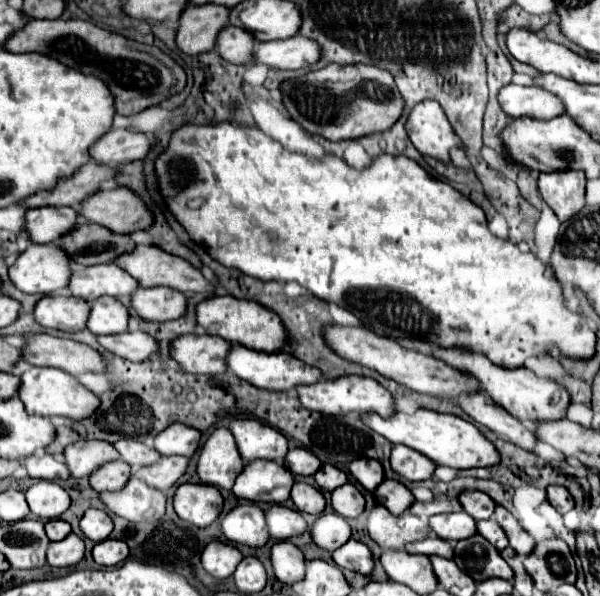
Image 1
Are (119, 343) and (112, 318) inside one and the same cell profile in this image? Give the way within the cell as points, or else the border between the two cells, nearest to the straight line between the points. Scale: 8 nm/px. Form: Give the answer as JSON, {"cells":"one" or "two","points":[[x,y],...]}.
{"cells":"two","points":[[97,336],[121,334],[131,329]]}

